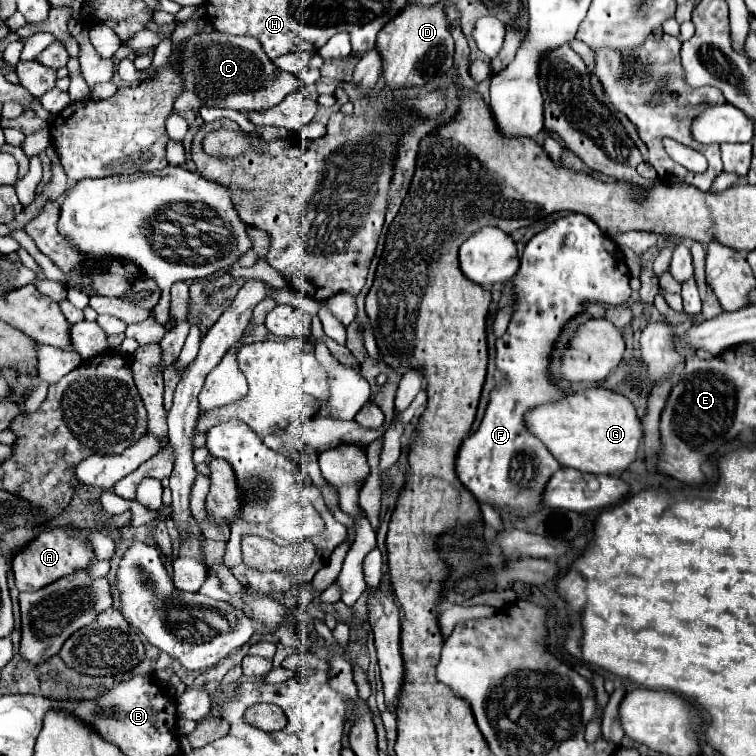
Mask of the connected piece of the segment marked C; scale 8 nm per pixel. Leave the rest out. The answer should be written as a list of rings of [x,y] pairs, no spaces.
[[[200,33],[192,37],[182,51],[182,75],[184,93],[174,103],[176,113],[200,109],[204,105],[238,111],[268,111],[302,85],[296,75],[280,71],[270,59],[266,59],[256,39],[228,33]]]

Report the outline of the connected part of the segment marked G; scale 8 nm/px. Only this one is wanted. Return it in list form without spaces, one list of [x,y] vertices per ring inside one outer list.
[[[592,387],[576,393],[566,393],[560,401],[542,403],[524,415],[528,431],[538,437],[560,465],[584,473],[614,473],[624,471],[636,461],[640,445],[640,421],[634,405],[608,389]]]

